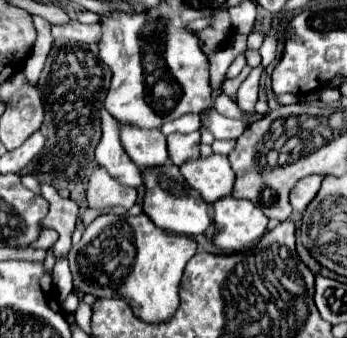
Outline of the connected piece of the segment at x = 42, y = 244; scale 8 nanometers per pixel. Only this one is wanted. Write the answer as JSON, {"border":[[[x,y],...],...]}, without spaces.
{"border":[[[43,230],[41,236],[37,236],[35,244],[23,246],[23,248],[51,248],[55,240],[57,240],[57,232],[55,232],[55,230]]]}

